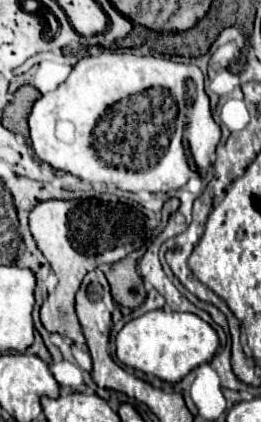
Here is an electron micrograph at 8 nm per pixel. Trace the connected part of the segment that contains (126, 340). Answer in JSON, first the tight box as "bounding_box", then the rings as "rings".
{"bounding_box":[116,309,216,383],"rings":[[[164,309],[148,311],[142,317],[132,319],[116,335],[116,355],[124,365],[148,375],[156,375],[168,383],[178,383],[190,369],[212,361],[216,347],[216,331],[198,315]]]}

